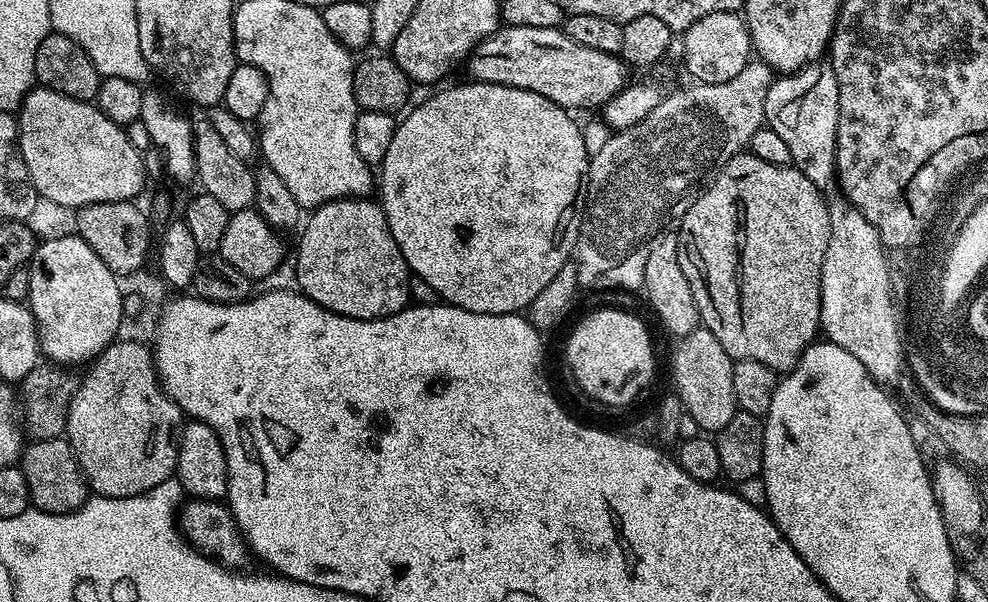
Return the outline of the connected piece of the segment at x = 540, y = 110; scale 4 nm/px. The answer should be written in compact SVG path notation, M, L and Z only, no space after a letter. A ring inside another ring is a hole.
M467 83L456 84L453 88L441 87L436 90L441 92L422 101L416 109L413 107L403 117L405 120L397 123L390 150L386 150L384 163L378 168L378 203L386 214L394 242L398 242L398 250L402 250L402 258L406 258L411 275L424 278L437 291L443 303L474 314L520 314L528 309L534 298L538 298L539 292L551 282L554 274L558 274L558 270L562 270L564 264L569 263L573 255L580 233L582 201L586 196L590 147L584 141L579 126L572 121L573 113L550 102L550 98L505 84Z

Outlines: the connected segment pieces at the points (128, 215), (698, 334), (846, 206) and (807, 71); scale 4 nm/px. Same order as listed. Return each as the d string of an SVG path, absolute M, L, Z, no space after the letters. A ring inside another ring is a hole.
M133 201L94 203L77 209L76 231L117 276L141 269L150 246L149 217Z
M701 326L689 336L679 341L676 353L672 356L672 380L676 383L674 392L679 396L683 411L694 418L697 429L704 434L721 432L734 418L738 410L734 398L734 378L732 377L732 357L722 350L722 342L714 338L711 327Z
M843 195L827 197L830 214L830 242L826 246L826 258L822 262L820 283L820 327L831 343L842 346L873 376L877 384L889 386L906 368L904 346L900 341L899 326L893 308L891 278L888 273L888 257L878 230Z
M815 62L796 72L789 72L773 79L768 87L764 103L764 119L767 127L773 128L786 142L792 159L791 167L797 168L818 190L825 194L837 191L836 175L836 131L838 130L838 82L834 70L827 63Z

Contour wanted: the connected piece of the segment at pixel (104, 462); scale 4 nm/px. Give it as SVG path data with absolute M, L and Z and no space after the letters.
M117 338L105 352L91 361L88 373L76 386L68 411L66 439L76 455L85 481L95 495L126 498L150 491L176 470L176 446L180 443L182 413L160 386L151 347L136 340Z

